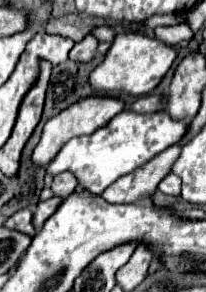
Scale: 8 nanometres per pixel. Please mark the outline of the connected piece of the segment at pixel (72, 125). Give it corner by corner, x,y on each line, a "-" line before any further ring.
92,95
92,97
84,97
76,103
72,103
70,107
66,107
62,113
58,113
56,117
52,117
46,125
44,125
44,133
42,133
42,139
40,143
36,145
34,149
34,155
32,155
32,161
36,165
48,165
56,155
58,151
62,149
64,143
68,143
72,137
80,137
80,135
88,135
88,133
94,133
96,129
108,125
112,121
112,117
116,117
120,111
124,111
124,101
122,99
116,99
116,97
102,97
102,95

